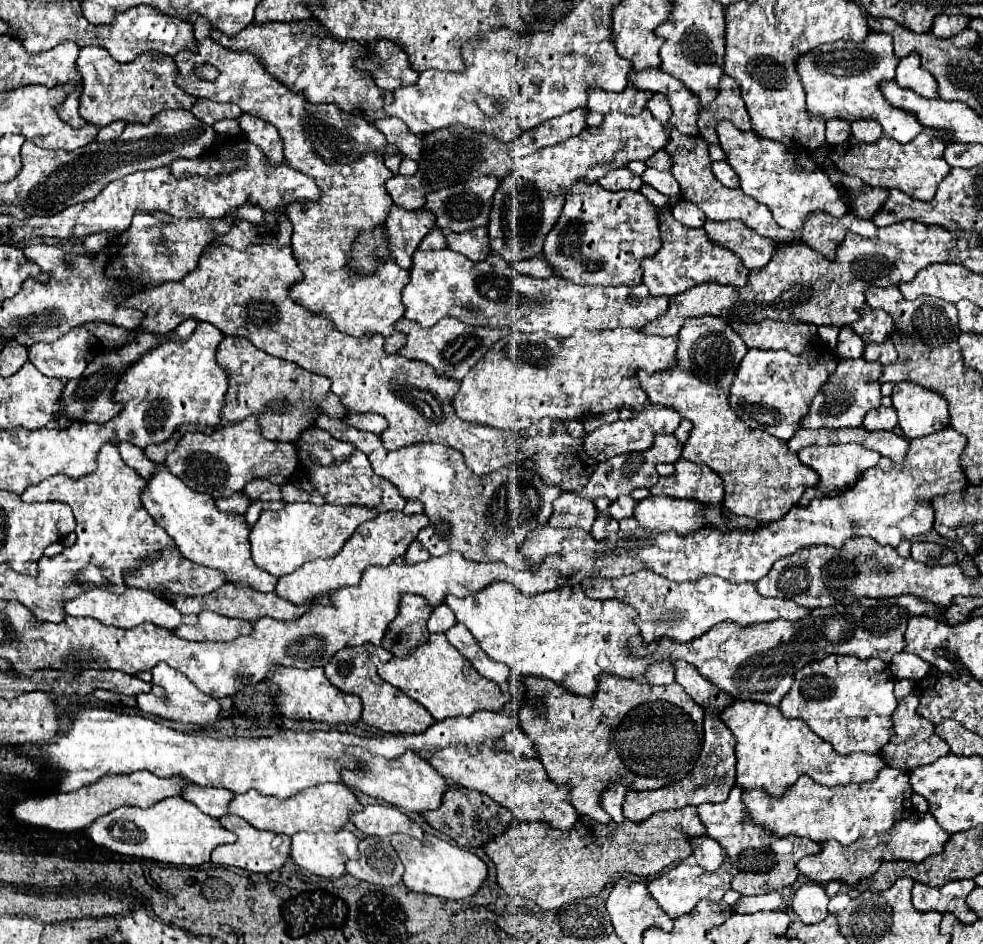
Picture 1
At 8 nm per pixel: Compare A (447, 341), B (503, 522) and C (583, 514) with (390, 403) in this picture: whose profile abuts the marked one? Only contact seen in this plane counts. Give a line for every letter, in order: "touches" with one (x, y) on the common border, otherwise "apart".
A: touches (429, 365)
B: touches (467, 465)
C: touches (569, 491)

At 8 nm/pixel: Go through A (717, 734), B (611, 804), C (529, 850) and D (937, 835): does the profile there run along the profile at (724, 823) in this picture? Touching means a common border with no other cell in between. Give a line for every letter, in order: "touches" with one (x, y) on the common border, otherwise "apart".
A: touches (718, 802)
B: apart
C: touches (700, 820)
D: touches (806, 855)

